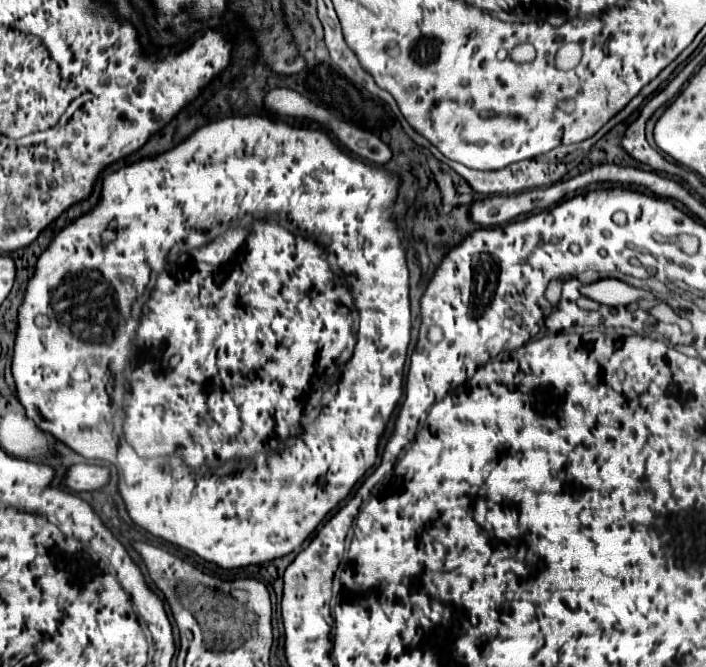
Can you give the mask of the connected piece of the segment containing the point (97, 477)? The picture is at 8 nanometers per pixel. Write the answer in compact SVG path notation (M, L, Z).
M75 464L65 474L65 486L75 492L83 490L97 490L109 482L109 470L101 466L89 466L89 464Z

